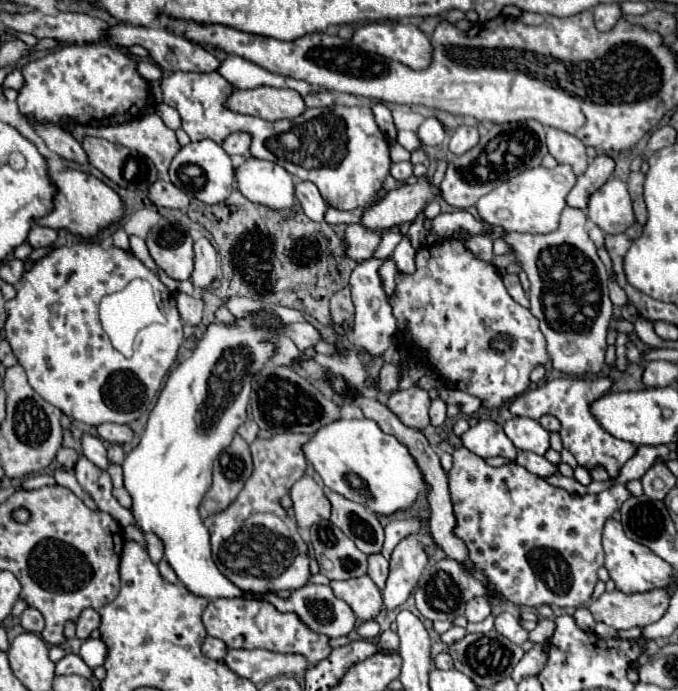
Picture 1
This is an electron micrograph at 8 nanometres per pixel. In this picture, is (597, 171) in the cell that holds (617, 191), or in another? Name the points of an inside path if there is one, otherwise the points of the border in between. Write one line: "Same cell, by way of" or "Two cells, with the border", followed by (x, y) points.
Two cells, with the border (587, 210), (592, 193), (595, 193), (608, 179), (615, 175)

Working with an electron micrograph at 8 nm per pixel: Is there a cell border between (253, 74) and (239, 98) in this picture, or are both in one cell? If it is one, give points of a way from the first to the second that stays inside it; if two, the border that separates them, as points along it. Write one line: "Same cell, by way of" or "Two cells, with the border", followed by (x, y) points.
Two cells, with the border (233, 89), (256, 89), (256, 87), (268, 86), (284, 89), (294, 89), (294, 91), (297, 91), (301, 96), (303, 96)

